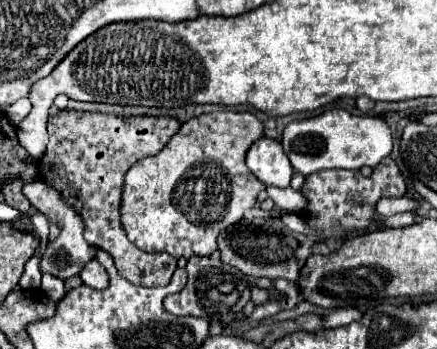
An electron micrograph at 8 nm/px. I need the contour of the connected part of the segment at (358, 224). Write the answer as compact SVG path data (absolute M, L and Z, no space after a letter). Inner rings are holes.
M391 156L383 158L379 166L373 168L371 176L363 176L359 170L323 170L319 174L311 174L305 178L301 192L307 198L307 216L305 222L311 228L319 230L323 240L327 238L343 238L351 232L371 230L371 222L375 222L375 204L383 196L401 198L407 192L405 178L399 166L393 162Z

